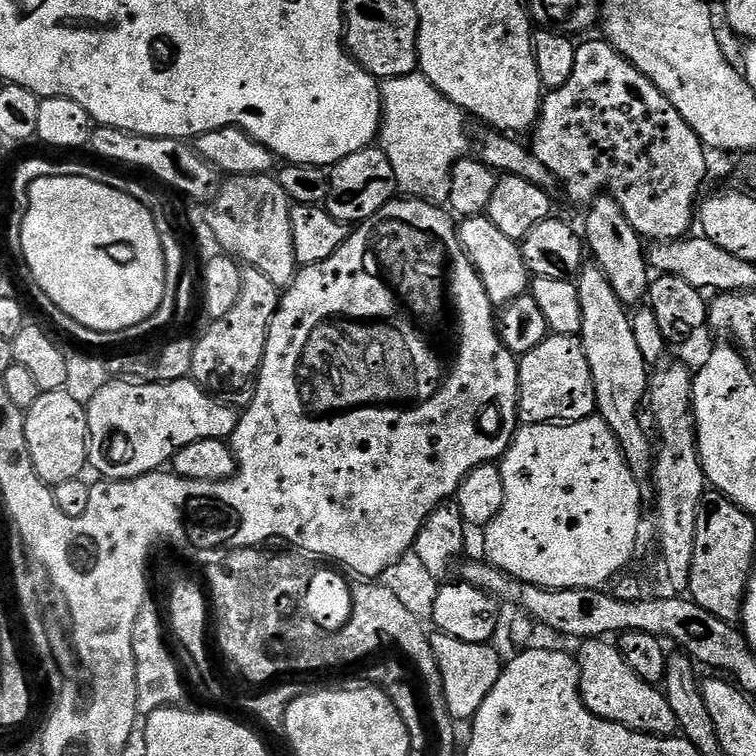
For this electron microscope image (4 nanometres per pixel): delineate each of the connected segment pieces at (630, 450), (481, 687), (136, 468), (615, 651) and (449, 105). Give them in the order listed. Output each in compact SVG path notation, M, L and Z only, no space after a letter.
M594 262L584 264L574 283L578 302L582 302L582 330L578 339L584 345L586 362L590 362L597 413L610 426L633 475L647 477L654 463L654 440L640 421L640 403L645 403L650 387L650 365L642 358L642 350L638 350L629 309L614 294L614 286L610 286L604 271Z
M433 631L430 639L438 670L441 671L442 684L445 686L446 705L449 706L449 713L456 722L471 721L482 706L482 702L486 702L486 694L490 694L490 690L494 690L494 682L498 682L500 677L502 659L500 660L499 654L492 649L491 643L462 642L458 638L450 638L450 634L438 631Z
M116 378L109 379L108 383L95 392L95 394L88 399L86 411L88 413L88 463L89 469L93 468L97 472L97 477L105 480L133 480L139 476L146 475L147 472L155 472L163 469L165 465L171 461L178 450L182 450L186 446L190 446L199 440L223 440L227 441L234 434L236 429L236 421L238 419L238 412L235 408L229 408L227 404L219 404L213 396L208 395L199 384L195 384L192 379L185 378L183 380L166 381L164 383L145 383L134 382L131 384L128 380L116 380Z
M588 638L578 651L580 696L584 705L603 720L626 726L647 736L670 736L677 731L674 710L657 685L647 684L622 658L619 647L604 638Z
M422 74L399 76L398 78L390 78L389 80L383 81L383 83L380 84L380 107L382 109L382 115L380 118L378 147L381 152L386 154L386 158L390 158L390 166L394 166L394 178L396 179L397 189L399 189L405 197L426 200L433 204L443 205L450 194L450 174L452 173L452 167L456 165L457 160L467 157L470 152L470 132L468 136L467 124L469 121L466 119L466 113L464 113L457 104L450 102L450 98L443 96Z

